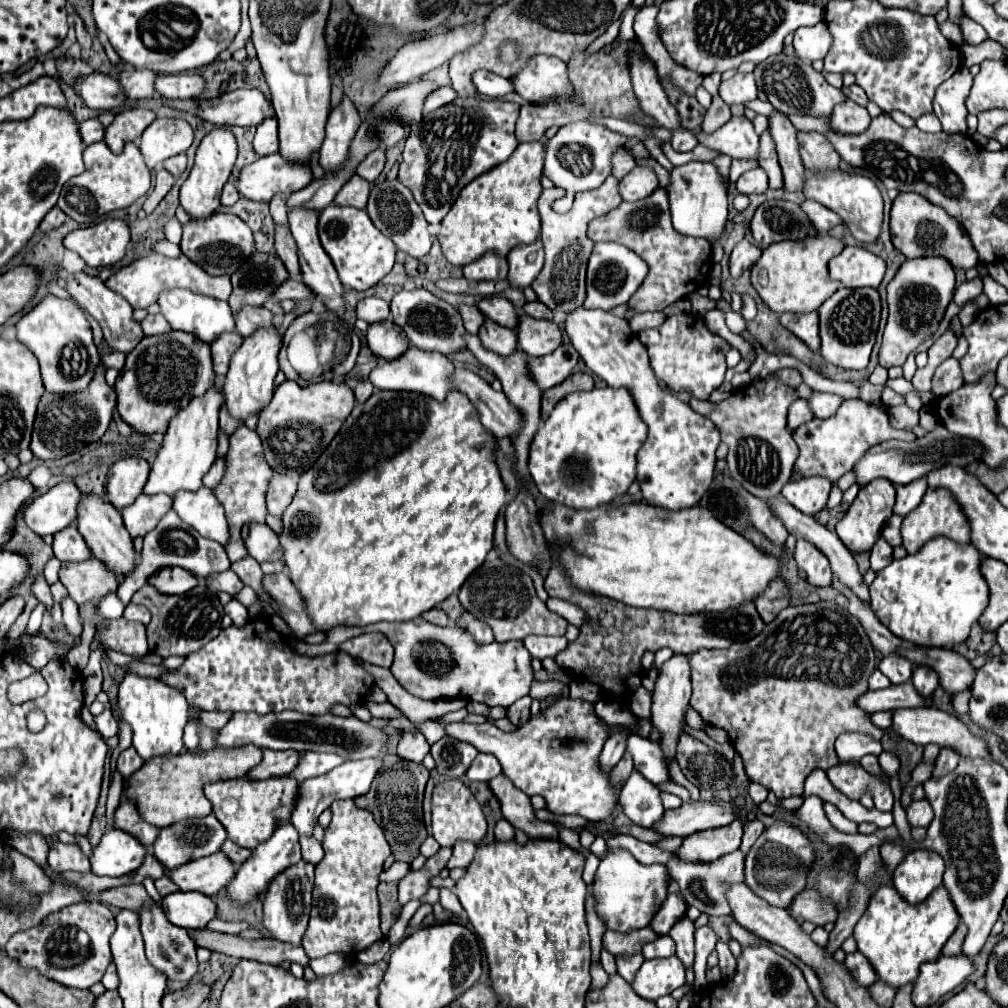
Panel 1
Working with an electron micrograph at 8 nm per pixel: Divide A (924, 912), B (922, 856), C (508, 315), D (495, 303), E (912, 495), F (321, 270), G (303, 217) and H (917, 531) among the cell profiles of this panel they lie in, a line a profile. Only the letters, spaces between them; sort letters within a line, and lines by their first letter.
A
B
C D
E
F G
H

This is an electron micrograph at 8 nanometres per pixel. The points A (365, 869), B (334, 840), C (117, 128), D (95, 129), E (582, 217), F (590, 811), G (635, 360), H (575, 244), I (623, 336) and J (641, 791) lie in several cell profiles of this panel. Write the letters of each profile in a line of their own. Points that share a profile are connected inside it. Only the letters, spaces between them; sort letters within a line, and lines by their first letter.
A B
C
D
E H
F
G I
J

